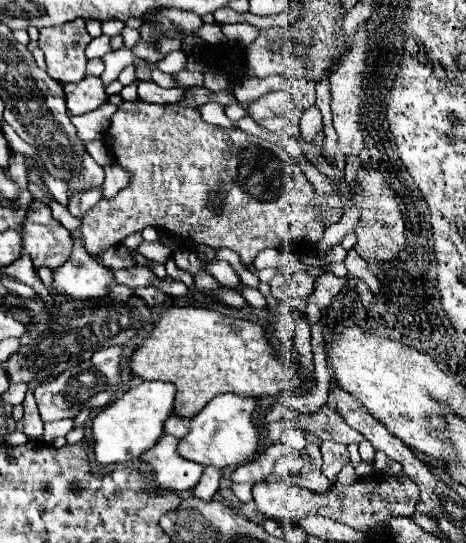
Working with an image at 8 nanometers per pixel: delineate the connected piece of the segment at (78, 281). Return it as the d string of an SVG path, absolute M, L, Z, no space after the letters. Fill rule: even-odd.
M73 244L73 252L71 258L59 266L53 268L53 284L59 292L69 294L75 300L93 300L93 298L105 298L105 294L109 292L109 286L113 282L113 272L99 264L95 258L89 258L89 254L85 254L83 246Z

